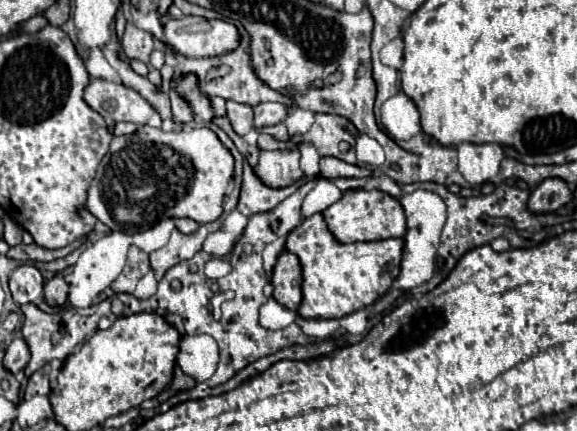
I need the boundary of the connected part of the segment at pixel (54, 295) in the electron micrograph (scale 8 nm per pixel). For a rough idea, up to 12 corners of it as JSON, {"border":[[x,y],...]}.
{"border":[[61,275],[45,283],[45,301],[59,307],[67,301],[69,285]]}

